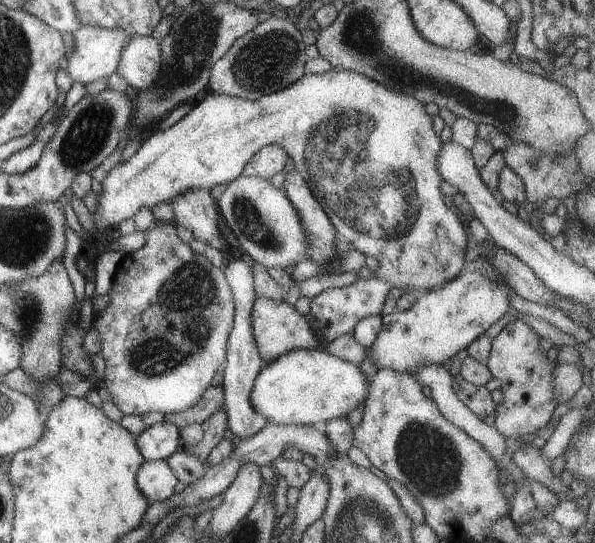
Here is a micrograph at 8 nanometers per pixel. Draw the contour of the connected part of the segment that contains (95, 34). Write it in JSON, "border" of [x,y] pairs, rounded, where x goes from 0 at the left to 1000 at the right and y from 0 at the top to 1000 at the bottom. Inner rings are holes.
{"border":[[[134,50],[121,61],[124,72],[124,88],[116,103],[111,103],[114,112],[113,133],[124,153],[138,153],[145,157],[185,142],[195,133],[198,116],[202,114],[202,98],[215,79],[220,64],[212,64],[212,57],[205,53],[175,53],[175,52],[145,52]]]}

